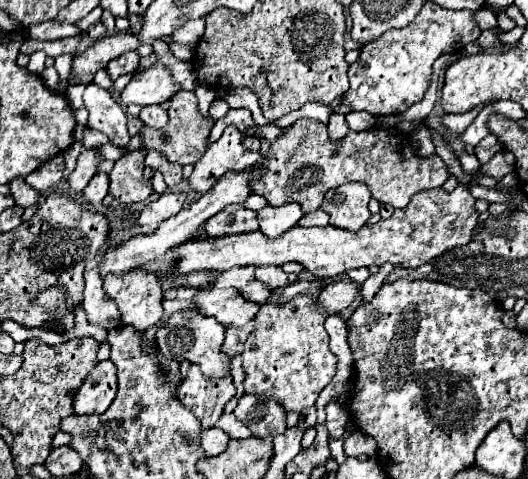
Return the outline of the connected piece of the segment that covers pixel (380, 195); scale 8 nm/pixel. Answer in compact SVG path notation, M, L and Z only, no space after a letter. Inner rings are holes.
M298 119L294 125L284 129L280 137L272 141L270 151L260 167L266 167L268 171L252 181L252 193L262 195L272 207L300 203L304 213L320 209L328 189L352 181L366 183L374 199L400 209L410 203L412 195L424 189L442 187L450 177L438 155L420 157L412 147L410 135L404 135L404 131L398 127L350 131L344 139L332 141L326 125L314 119Z

